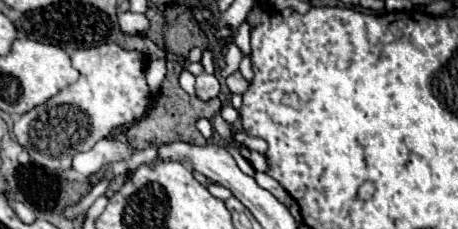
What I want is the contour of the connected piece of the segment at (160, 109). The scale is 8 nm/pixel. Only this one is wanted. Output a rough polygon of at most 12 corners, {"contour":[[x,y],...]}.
{"contour":[[168,60],[158,102],[126,130],[136,150],[184,140],[206,144],[198,118],[220,112],[220,100],[188,96]]}

